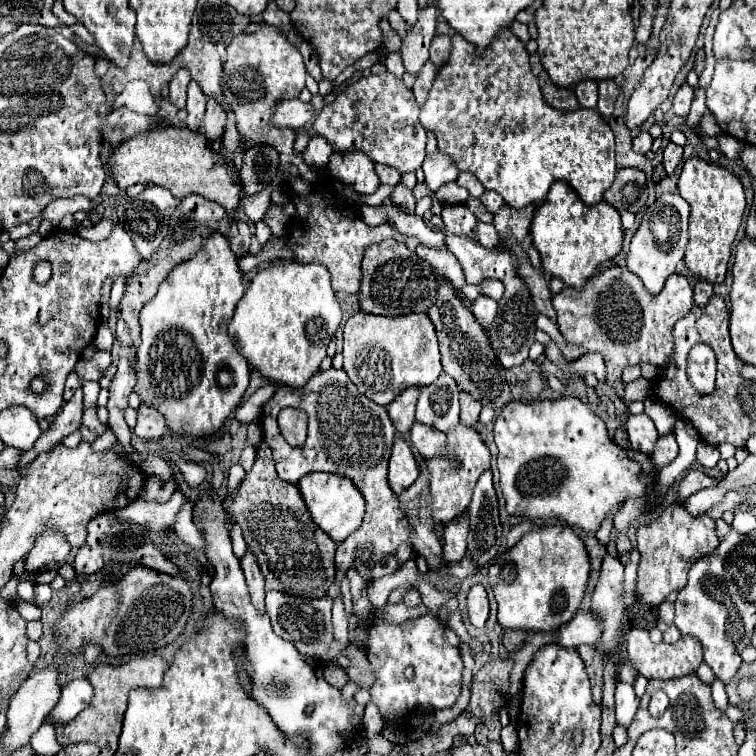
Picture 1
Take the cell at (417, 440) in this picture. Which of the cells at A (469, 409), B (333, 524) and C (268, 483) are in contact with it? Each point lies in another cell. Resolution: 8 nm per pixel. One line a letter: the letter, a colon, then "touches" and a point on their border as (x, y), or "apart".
A: apart
B: apart
C: apart

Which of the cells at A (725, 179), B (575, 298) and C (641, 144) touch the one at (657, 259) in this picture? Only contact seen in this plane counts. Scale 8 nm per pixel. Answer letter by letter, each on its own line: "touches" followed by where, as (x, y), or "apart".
A: touches (687, 222)
B: touches (644, 284)
C: apart

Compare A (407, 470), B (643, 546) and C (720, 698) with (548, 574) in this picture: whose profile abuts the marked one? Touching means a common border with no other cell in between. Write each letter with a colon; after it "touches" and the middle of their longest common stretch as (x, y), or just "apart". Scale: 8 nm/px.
A: apart
B: apart
C: apart

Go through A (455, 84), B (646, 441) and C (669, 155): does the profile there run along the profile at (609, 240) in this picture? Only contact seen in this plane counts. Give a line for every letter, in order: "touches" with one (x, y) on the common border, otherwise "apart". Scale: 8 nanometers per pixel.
A: touches (574, 191)
B: apart
C: apart

